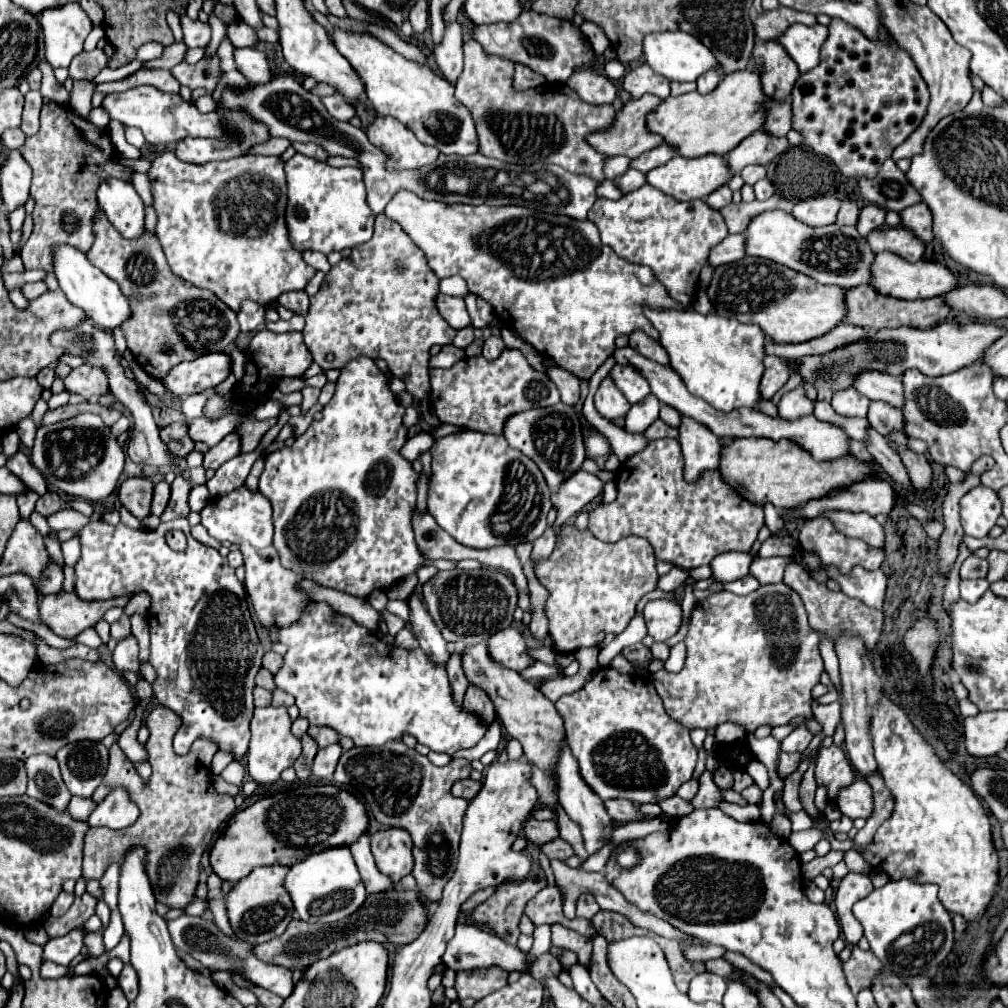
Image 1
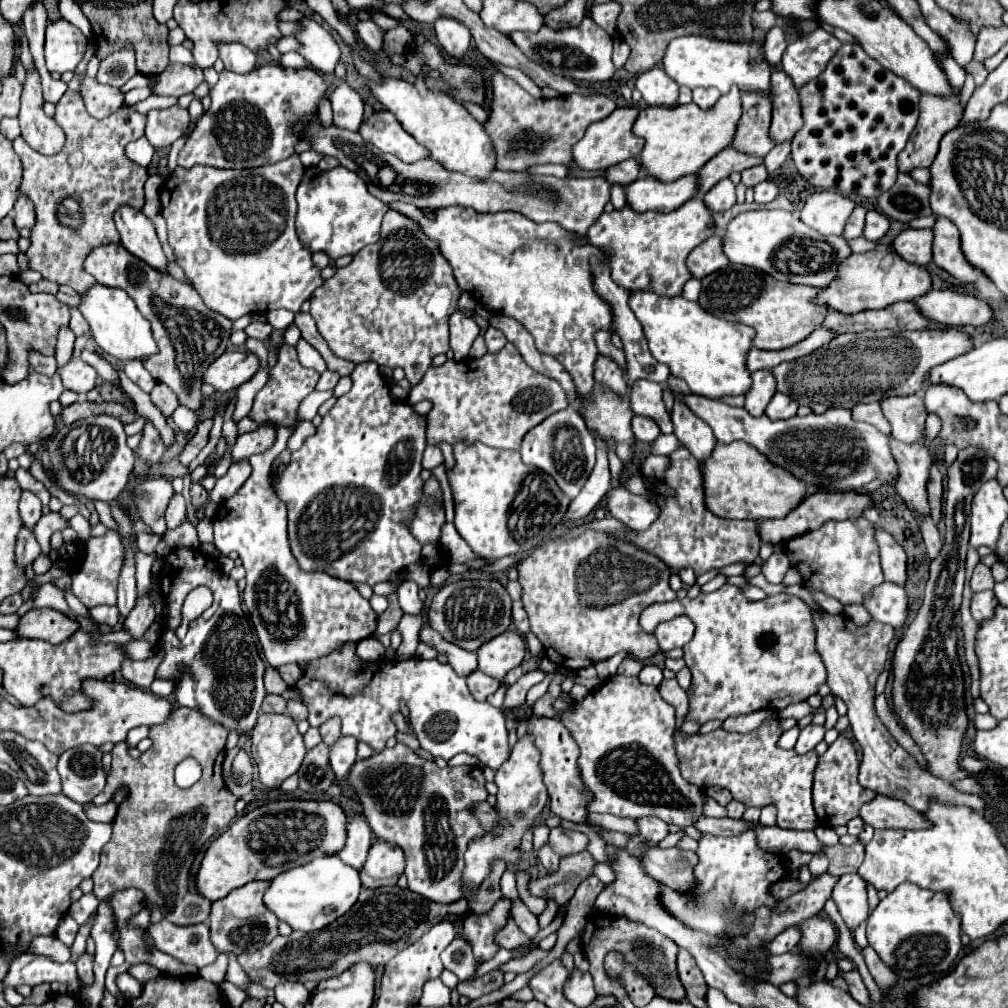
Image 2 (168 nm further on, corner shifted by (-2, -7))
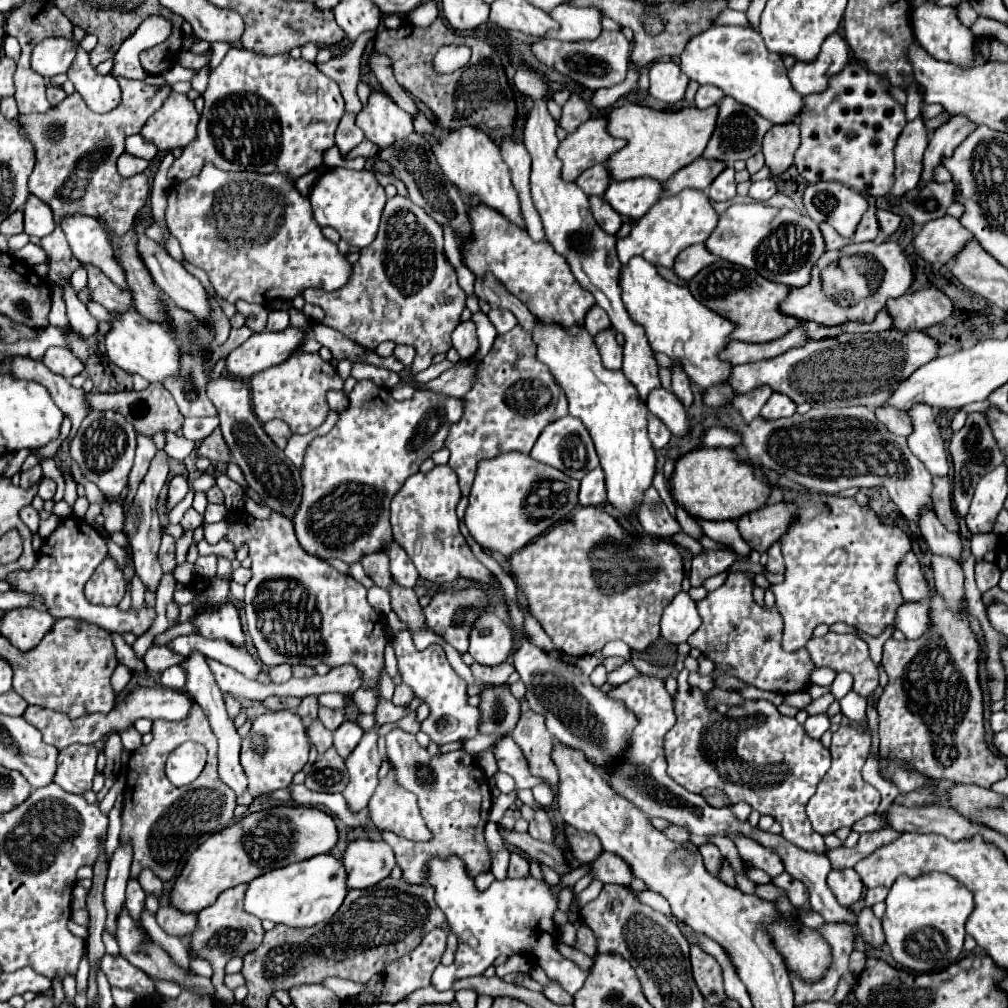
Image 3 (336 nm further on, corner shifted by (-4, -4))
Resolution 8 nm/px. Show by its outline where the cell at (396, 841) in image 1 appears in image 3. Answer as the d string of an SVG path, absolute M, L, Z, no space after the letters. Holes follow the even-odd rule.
M354 840L346 848L344 866L348 872L348 886L362 890L390 876L396 866L394 850L384 840Z

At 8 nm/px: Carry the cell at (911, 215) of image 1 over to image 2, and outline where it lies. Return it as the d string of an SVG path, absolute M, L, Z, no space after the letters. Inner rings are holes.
M938 217L934 225L934 263L948 271L962 285L970 285L986 277L982 269L968 265L968 259L960 249L960 231L944 217Z

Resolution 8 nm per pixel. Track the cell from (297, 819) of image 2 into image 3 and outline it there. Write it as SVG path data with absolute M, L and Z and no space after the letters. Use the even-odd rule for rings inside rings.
M272 806L244 816L240 822L212 834L188 858L170 894L172 904L182 912L200 912L216 898L242 882L250 882L270 870L308 860L330 852L338 842L336 820L312 806Z

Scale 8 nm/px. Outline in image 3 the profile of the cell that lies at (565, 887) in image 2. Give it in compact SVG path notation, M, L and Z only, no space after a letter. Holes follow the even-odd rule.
M602 852L594 862L590 862L588 874L592 874L594 880L612 882L620 886L630 886L630 880L632 880L630 866L622 858L610 852Z

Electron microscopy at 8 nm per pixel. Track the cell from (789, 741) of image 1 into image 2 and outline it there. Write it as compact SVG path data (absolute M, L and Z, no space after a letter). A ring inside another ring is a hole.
M814 723L806 725L800 731L800 737L796 741L794 751L796 753L808 753L808 751L812 751L824 739L824 733L826 733L826 727L824 725L814 725Z

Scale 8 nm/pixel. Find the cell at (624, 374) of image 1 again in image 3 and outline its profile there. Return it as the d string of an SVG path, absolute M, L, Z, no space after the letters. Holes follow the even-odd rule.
M664 388L652 390L646 398L646 406L648 406L648 412L660 418L674 436L684 436L688 432L688 426L690 426L688 412L678 402L678 398L674 398L670 390L664 390Z

